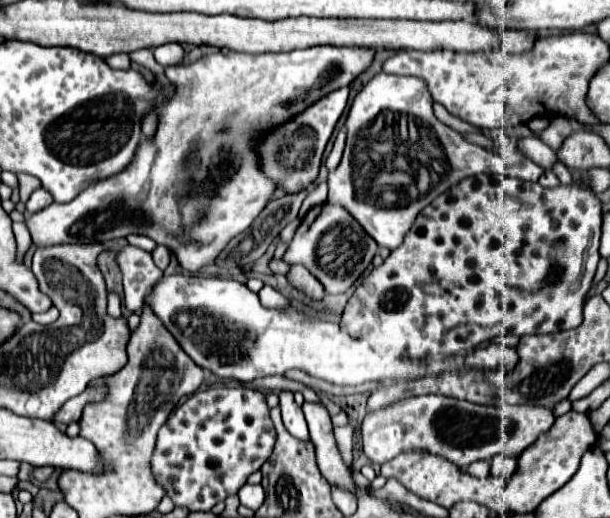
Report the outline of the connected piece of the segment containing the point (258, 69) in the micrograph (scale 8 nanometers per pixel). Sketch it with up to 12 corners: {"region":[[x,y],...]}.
{"region":[[371,47],[229,51],[119,175],[25,223],[33,245],[139,233],[213,263],[275,191],[261,133]]}

